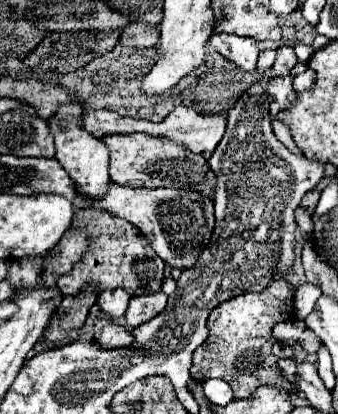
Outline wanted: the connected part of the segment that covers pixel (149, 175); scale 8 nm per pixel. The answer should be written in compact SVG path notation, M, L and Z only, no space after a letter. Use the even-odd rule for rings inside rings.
M107 135L103 137L105 145L111 151L111 181L127 187L171 187L171 189L189 189L205 197L215 193L215 173L209 169L203 155L195 155L189 149L169 143L165 139L153 139L149 135Z

